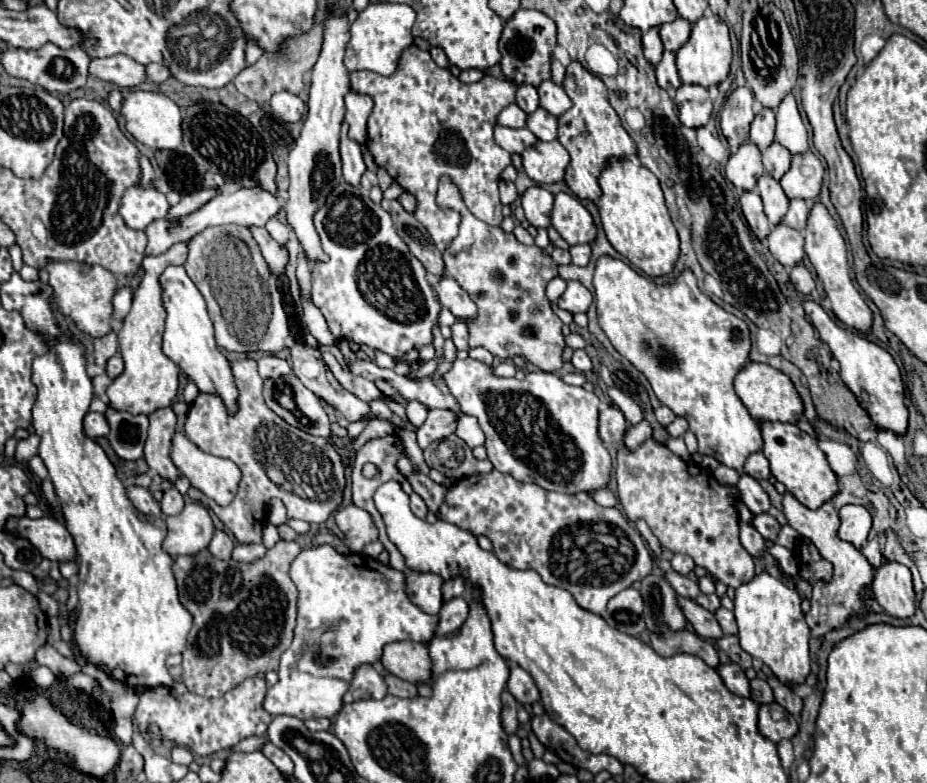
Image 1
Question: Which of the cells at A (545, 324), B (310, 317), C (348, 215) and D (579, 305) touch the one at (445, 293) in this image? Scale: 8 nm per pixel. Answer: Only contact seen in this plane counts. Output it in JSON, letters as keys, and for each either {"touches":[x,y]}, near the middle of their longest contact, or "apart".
{"A":{"touches":[465,292]},"B":"apart","C":{"touches":[436,294]},"D":"apart"}

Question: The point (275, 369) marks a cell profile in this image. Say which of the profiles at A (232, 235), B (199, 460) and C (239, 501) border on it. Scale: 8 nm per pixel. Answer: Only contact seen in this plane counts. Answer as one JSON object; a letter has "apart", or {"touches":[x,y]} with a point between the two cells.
{"A":{"touches":[268,354]},"B":"apart","C":{"touches":[257,369]}}

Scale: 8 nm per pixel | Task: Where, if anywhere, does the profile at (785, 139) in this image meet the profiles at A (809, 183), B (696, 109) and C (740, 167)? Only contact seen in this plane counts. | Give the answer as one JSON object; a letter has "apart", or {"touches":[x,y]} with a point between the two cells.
{"A":{"touches":[801,153]},"B":"apart","C":"apart"}

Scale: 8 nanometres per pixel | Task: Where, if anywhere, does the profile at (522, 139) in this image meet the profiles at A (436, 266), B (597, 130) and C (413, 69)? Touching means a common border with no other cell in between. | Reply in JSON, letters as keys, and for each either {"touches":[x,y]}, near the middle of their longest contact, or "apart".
{"A":"apart","B":"apart","C":{"touches":[497,143]}}

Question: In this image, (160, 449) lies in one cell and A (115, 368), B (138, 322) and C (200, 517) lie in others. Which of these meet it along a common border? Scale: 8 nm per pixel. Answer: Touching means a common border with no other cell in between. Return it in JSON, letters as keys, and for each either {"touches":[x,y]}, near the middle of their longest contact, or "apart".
{"A":"apart","B":{"touches":[158,408]},"C":"apart"}

